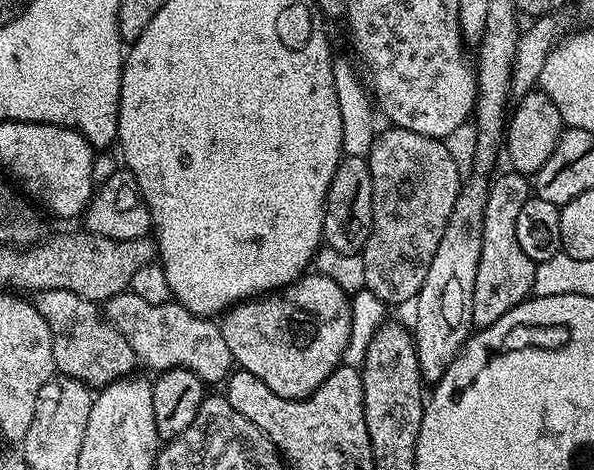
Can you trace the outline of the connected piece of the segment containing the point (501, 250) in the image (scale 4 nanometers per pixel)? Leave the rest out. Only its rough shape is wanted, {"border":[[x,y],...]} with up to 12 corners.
{"border":[[517,172],[491,181],[476,288],[475,327],[532,294],[536,263],[516,241],[532,197]]}

